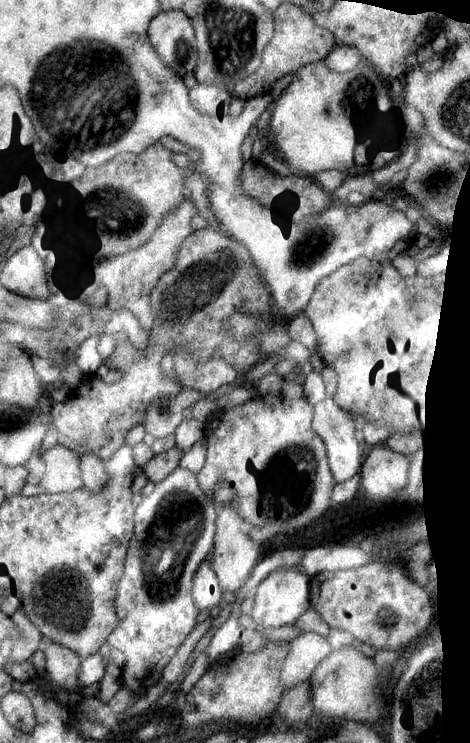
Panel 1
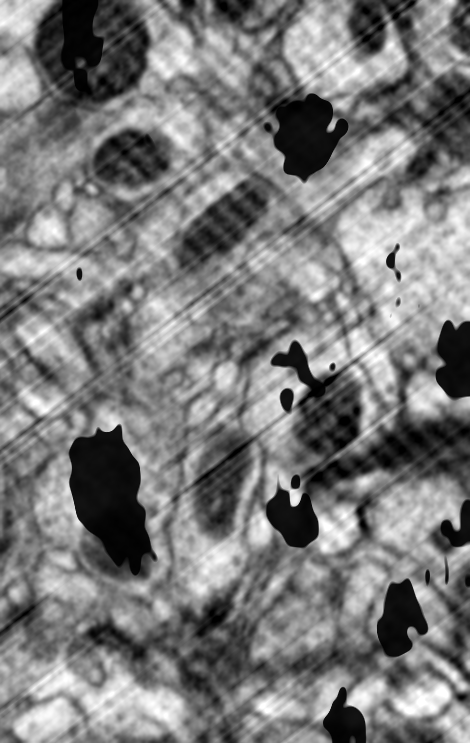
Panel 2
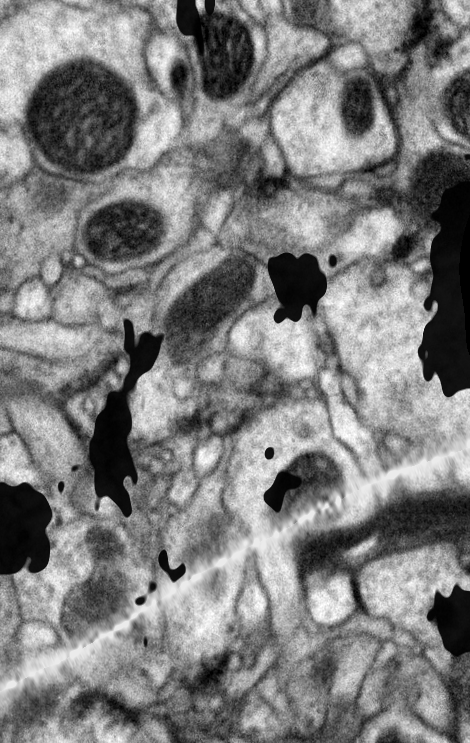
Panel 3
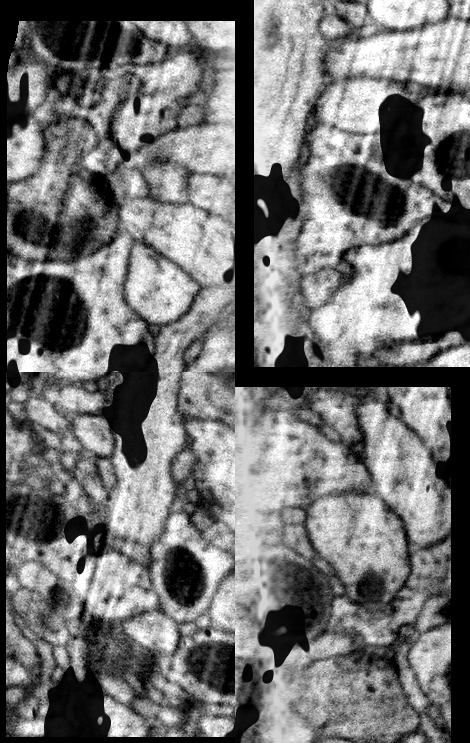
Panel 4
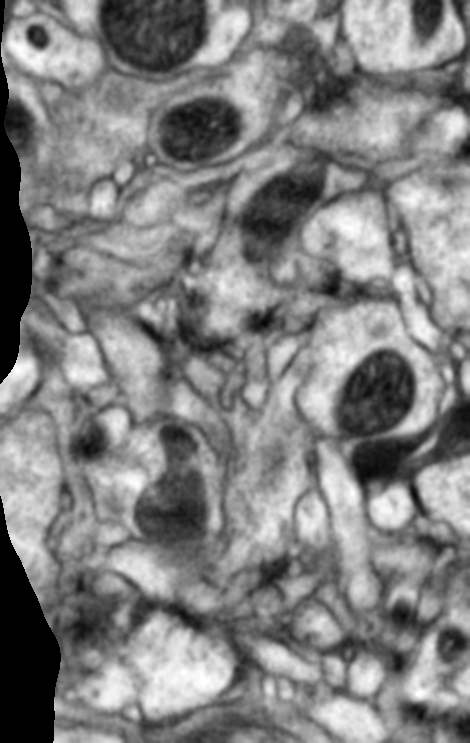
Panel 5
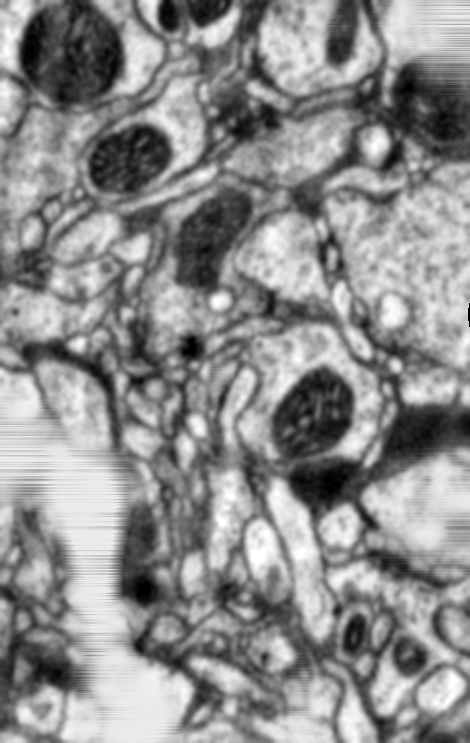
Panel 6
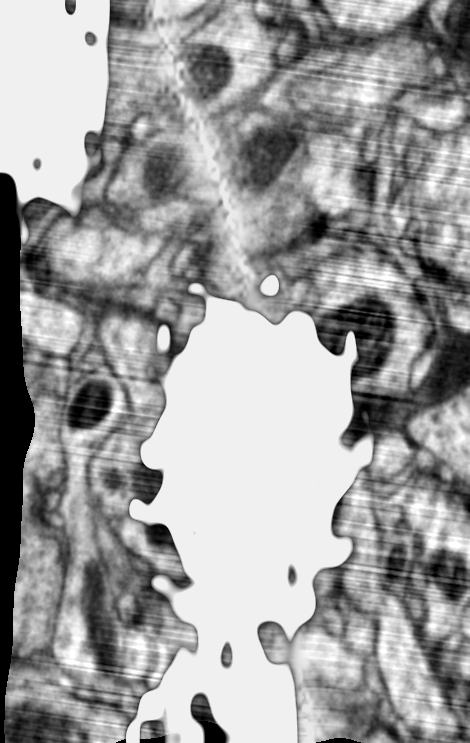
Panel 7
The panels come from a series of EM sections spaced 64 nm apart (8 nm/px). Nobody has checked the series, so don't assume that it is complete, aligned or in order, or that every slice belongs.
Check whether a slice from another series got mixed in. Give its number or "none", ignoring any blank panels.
4

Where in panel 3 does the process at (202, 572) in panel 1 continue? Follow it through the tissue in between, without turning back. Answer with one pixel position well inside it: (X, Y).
(254, 606)

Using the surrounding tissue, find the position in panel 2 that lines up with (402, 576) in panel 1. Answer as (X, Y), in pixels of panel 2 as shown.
(453, 492)

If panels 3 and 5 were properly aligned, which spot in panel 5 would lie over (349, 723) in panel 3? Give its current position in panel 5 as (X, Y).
(409, 627)

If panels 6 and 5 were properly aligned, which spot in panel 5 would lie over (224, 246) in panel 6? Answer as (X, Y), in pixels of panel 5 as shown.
(294, 223)

